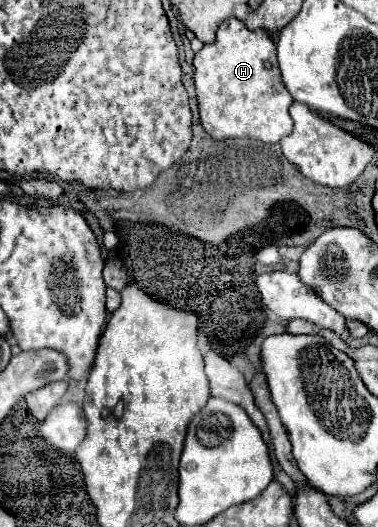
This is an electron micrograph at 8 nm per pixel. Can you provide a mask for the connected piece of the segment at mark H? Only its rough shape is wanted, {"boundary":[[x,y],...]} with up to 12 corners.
{"boundary":[[230,17],[194,55],[214,139],[278,143],[294,99],[266,29]]}

